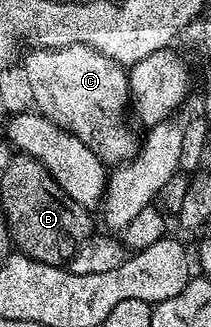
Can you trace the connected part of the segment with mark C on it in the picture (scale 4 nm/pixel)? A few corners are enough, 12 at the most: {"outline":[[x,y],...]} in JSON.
{"outline":[[70,45],[34,49],[38,114],[107,165],[129,156],[122,64]]}

